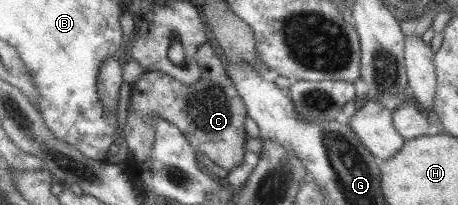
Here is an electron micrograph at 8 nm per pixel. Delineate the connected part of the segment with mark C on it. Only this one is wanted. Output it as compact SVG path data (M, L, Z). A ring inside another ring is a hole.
M214 41L203 44L196 58L203 70L203 79L195 84L187 85L159 69L147 69L139 81L132 83L129 122L124 126L129 158L137 158L141 162L151 158L151 150L155 146L154 120L159 117L178 125L196 152L205 152L219 166L232 171L243 164L248 139L245 116L250 116L246 101L239 94L227 71L226 58Z

